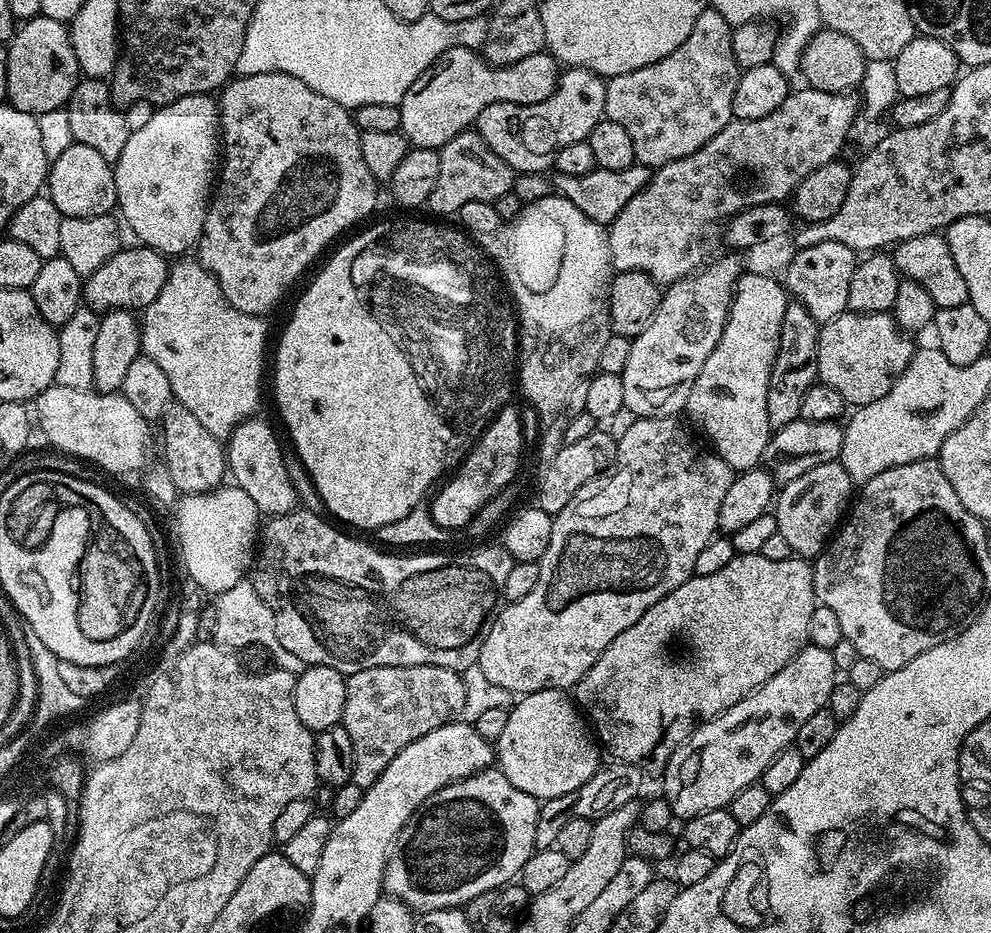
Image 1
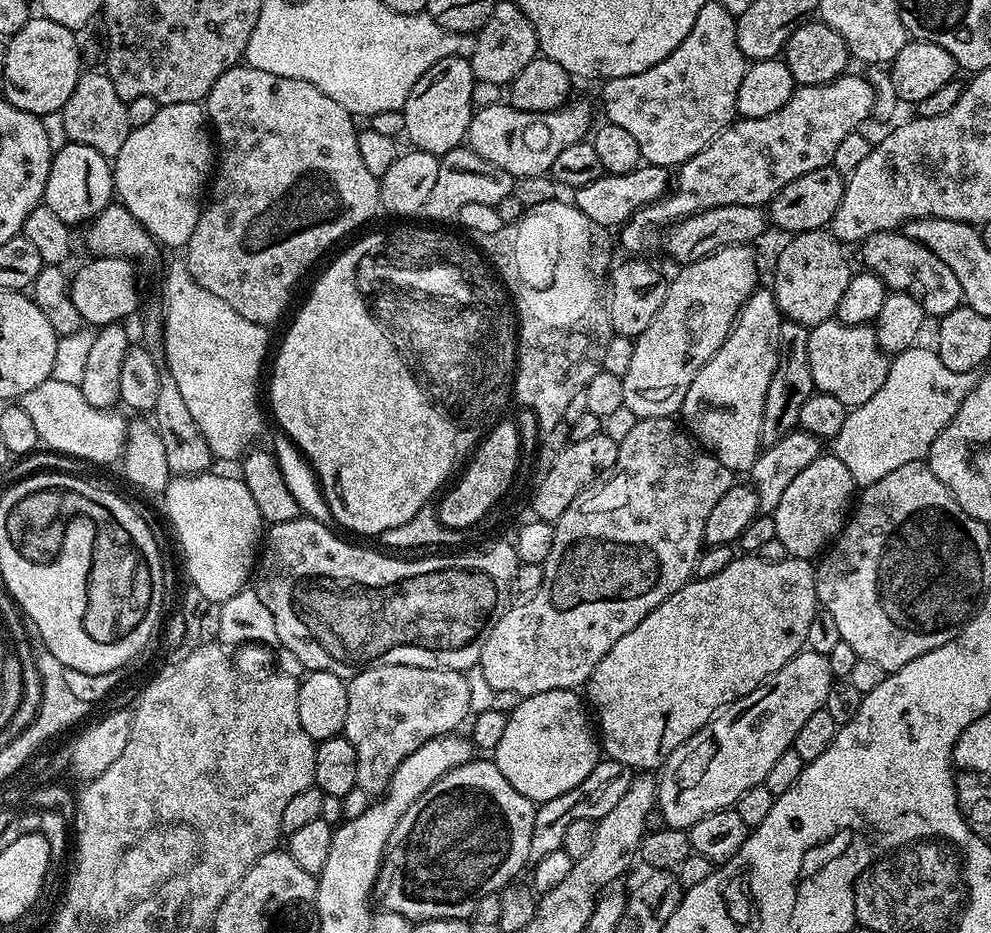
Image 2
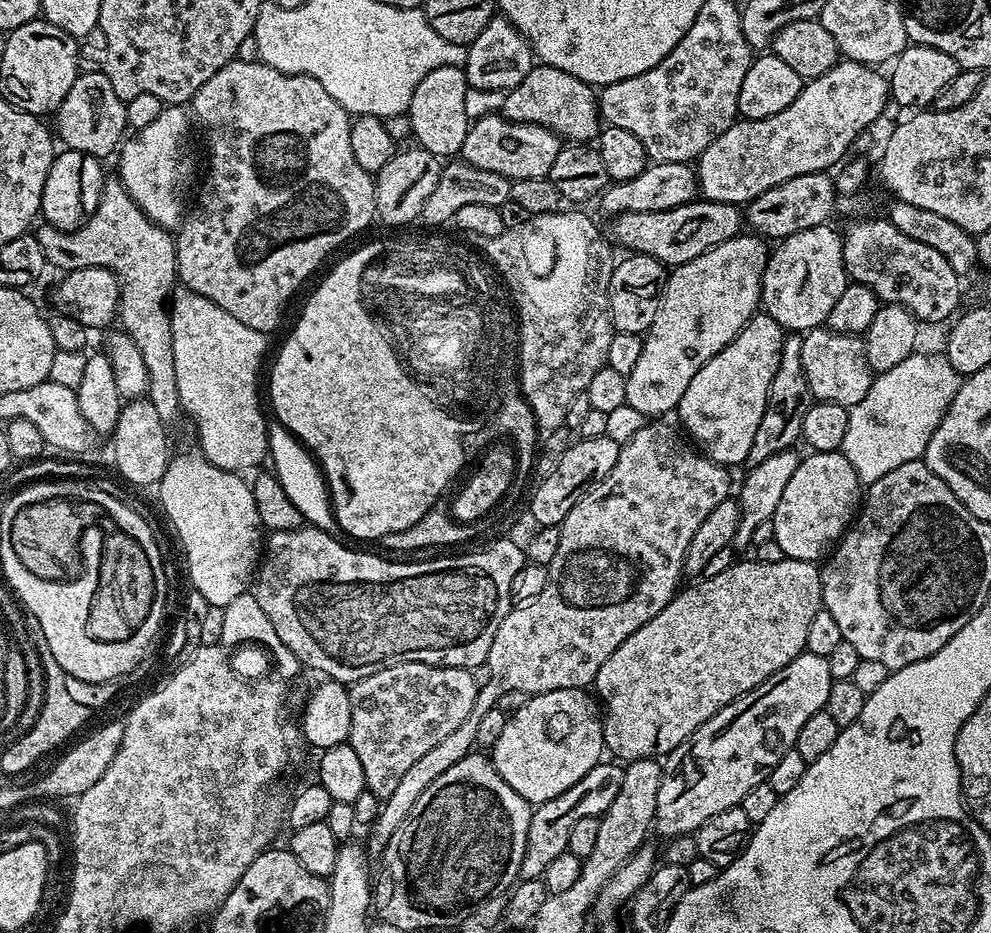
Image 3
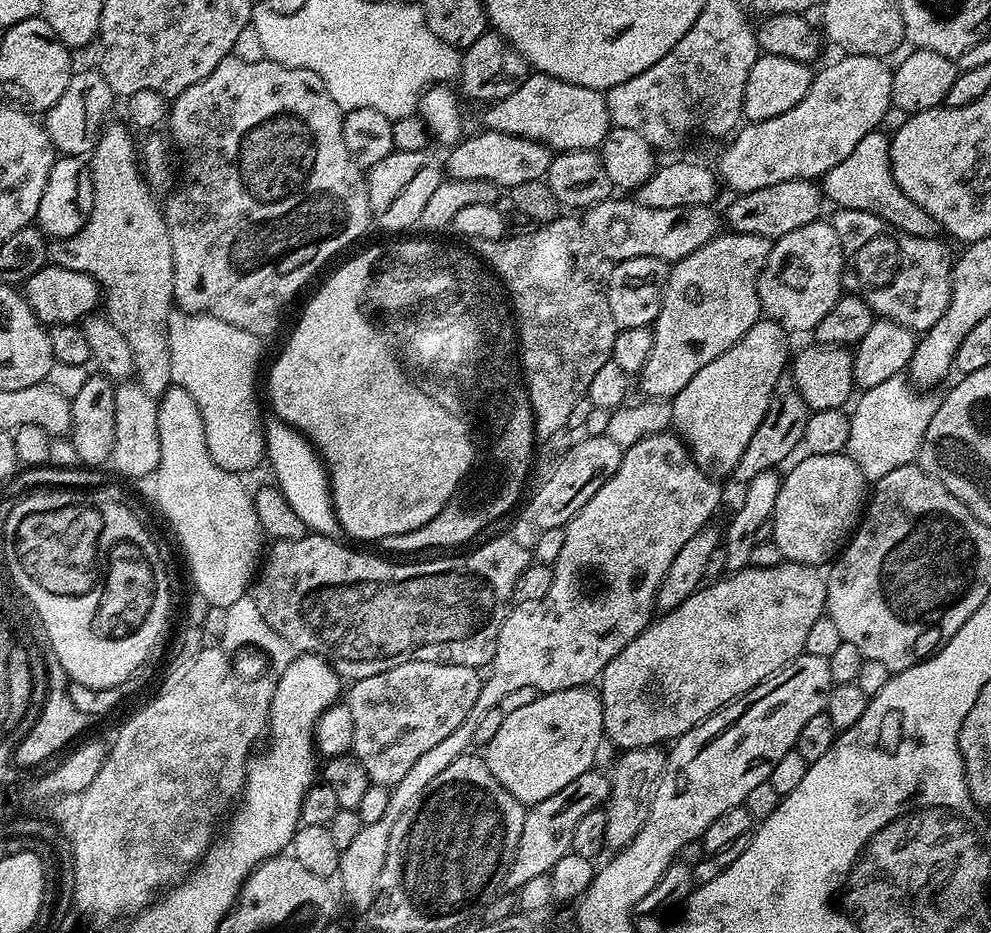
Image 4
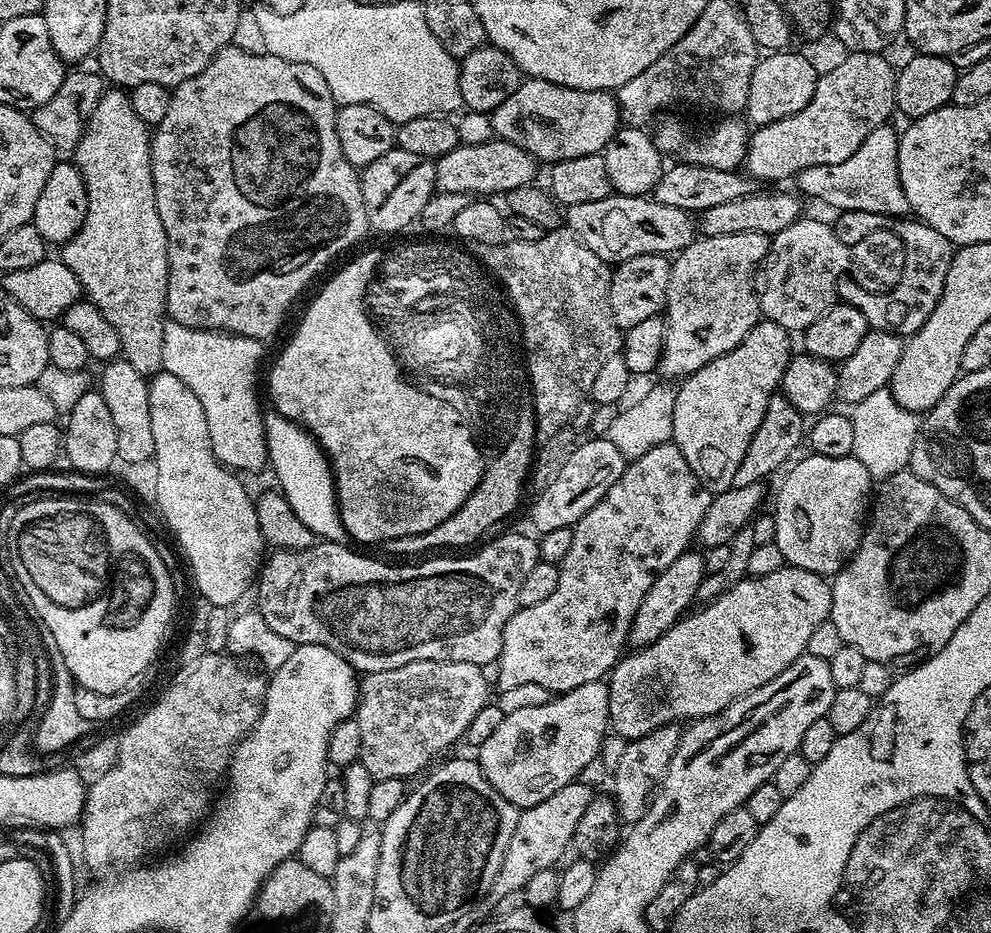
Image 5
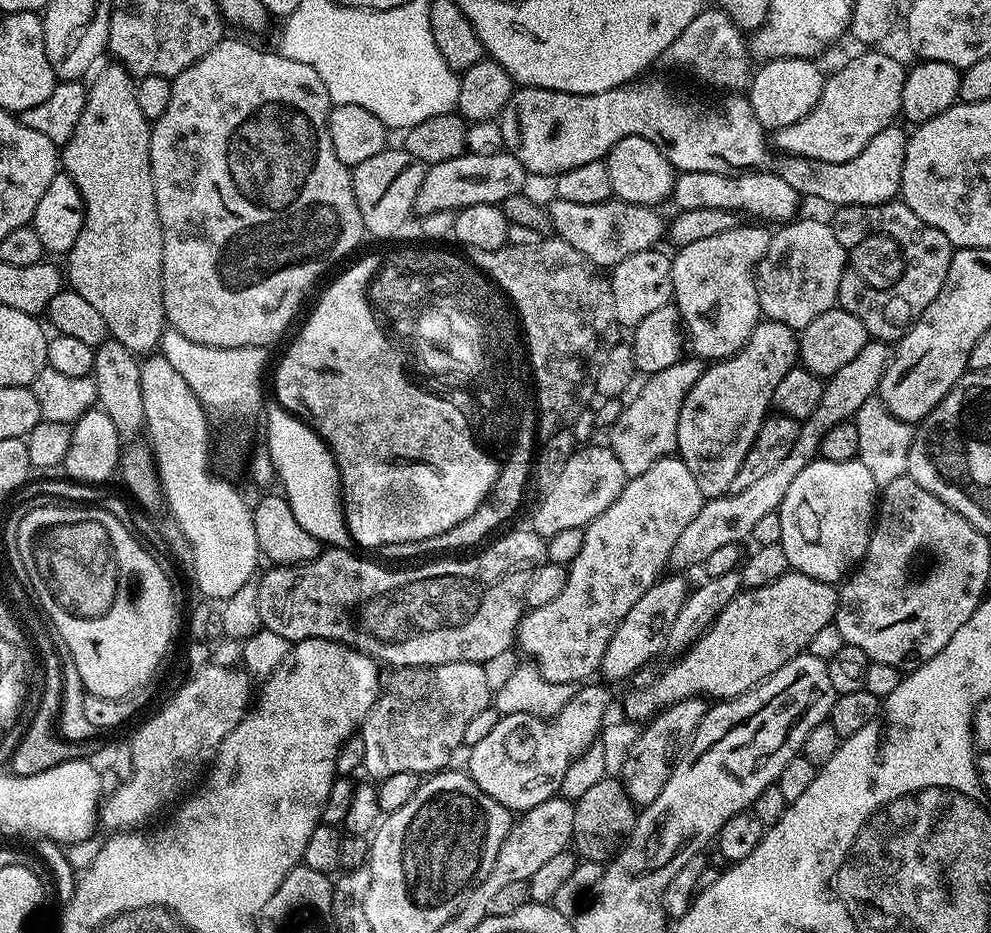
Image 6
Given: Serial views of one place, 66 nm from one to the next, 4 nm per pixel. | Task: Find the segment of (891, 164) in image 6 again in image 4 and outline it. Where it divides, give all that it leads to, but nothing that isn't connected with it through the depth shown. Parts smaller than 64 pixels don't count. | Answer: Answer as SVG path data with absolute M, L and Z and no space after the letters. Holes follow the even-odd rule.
M877 130L866 134L866 138L862 138L862 142L854 146L850 158L842 158L838 166L834 166L823 176L822 191L825 201L832 203L833 200L836 208L866 210L870 214L882 217L906 234L922 238L939 237L942 232L940 223L930 218L930 214L926 214L926 210L922 210L922 206L918 206L918 202L914 202L914 198L910 198L898 186L890 162L890 140L882 133L883 131Z

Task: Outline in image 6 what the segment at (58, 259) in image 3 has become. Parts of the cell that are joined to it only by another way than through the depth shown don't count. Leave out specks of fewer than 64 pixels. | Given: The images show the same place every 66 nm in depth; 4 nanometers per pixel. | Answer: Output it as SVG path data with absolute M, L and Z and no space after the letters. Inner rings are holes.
M109 63L109 68L104 68L100 73L95 73L96 81L87 85L88 97L86 106L82 110L82 118L78 118L78 126L74 134L62 145L62 168L66 175L72 179L74 186L84 199L84 221L82 222L82 234L78 234L78 242L66 254L68 260L68 272L66 268L66 280L70 283L71 291L82 294L98 314L102 314L102 322L106 322L108 334L111 339L117 340L126 350L135 354L152 354L160 347L160 339L166 327L164 318L164 303L162 302L162 226L158 218L158 206L154 198L154 178L152 177L152 167L150 166L150 138L152 129L146 114L142 114L142 109L138 107L138 94L136 93L136 80L131 76L121 64Z

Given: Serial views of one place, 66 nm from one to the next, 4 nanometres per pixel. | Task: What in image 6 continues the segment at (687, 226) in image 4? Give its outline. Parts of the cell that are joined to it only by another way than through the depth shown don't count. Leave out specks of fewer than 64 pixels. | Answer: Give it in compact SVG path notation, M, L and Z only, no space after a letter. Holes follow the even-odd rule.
M615 198L594 206L557 199L551 203L547 209L552 215L553 233L601 270L611 270L622 258L657 247L661 243L659 240L663 241L666 236L665 217L660 217L655 207L646 204L631 204Z

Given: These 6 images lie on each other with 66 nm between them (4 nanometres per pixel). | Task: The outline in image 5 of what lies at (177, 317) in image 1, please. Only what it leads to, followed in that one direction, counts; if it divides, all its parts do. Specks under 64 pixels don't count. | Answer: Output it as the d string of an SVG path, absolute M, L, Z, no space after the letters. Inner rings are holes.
M169 319L162 334L163 371L186 382L202 402L206 426L210 430L210 446L219 464L237 473L260 472L269 463L265 413L256 397L256 371L264 356L265 345L254 338L217 332L211 328L191 328Z

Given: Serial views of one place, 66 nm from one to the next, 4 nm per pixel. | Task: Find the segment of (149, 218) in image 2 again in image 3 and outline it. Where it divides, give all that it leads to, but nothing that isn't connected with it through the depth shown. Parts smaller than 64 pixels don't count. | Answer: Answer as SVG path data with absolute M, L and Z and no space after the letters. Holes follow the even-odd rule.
M166 106L150 126L135 129L118 149L119 179L123 180L141 210L160 227L169 230L175 229L184 219L189 203L188 191L196 176L196 160L188 141L188 124L190 128L190 116L183 107Z

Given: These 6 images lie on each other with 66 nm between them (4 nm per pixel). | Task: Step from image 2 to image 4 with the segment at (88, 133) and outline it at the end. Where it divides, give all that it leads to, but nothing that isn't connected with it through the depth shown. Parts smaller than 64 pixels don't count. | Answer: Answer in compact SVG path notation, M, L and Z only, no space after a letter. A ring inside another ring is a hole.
M98 70L73 71L66 90L62 90L62 98L58 98L58 102L54 102L54 106L50 106L42 116L42 123L52 147L61 156L87 157L95 149L101 131L109 119L107 116L112 103L114 97L103 74Z

